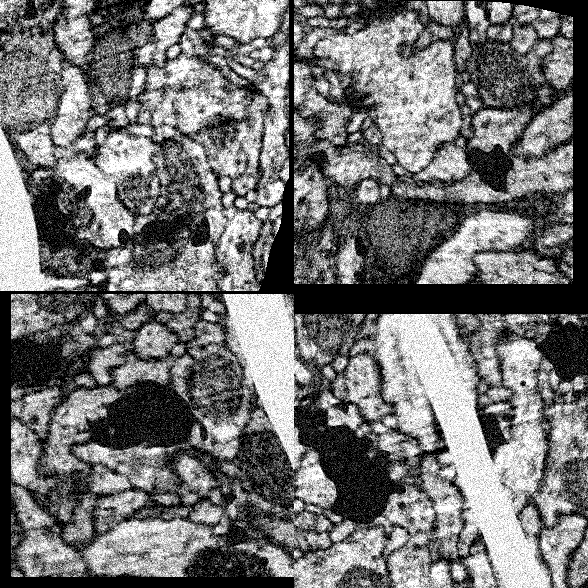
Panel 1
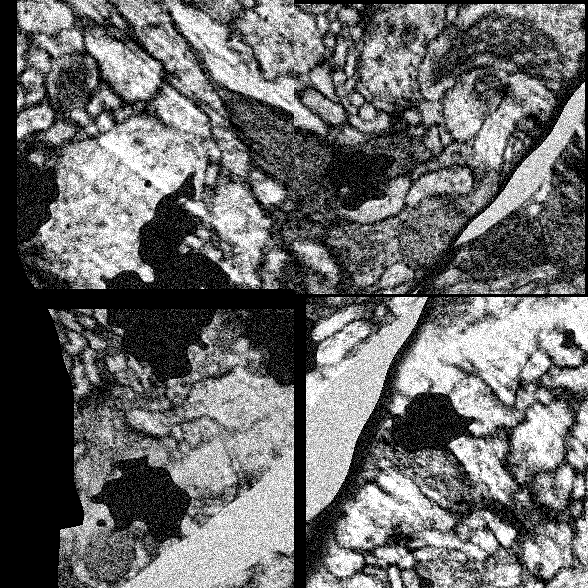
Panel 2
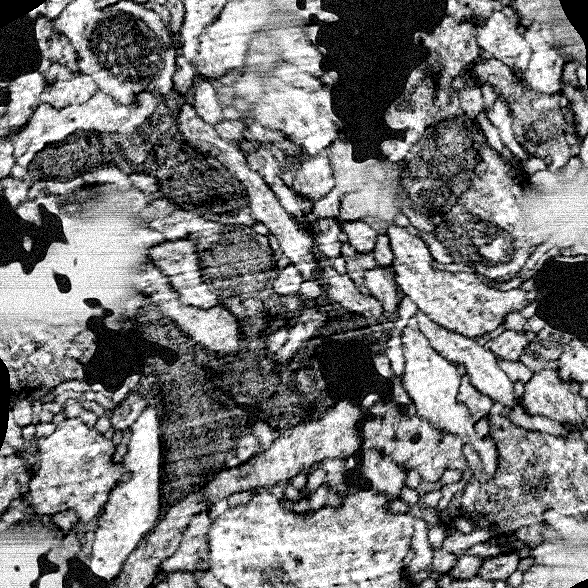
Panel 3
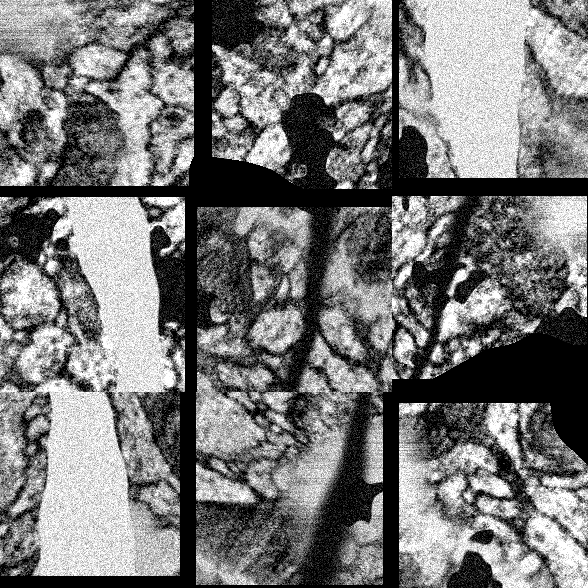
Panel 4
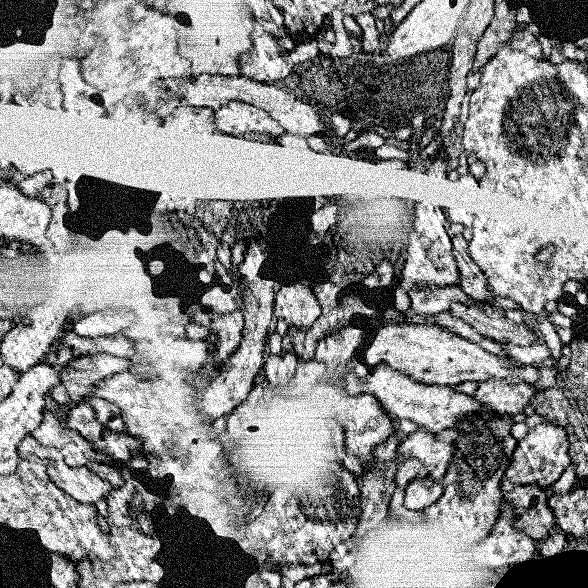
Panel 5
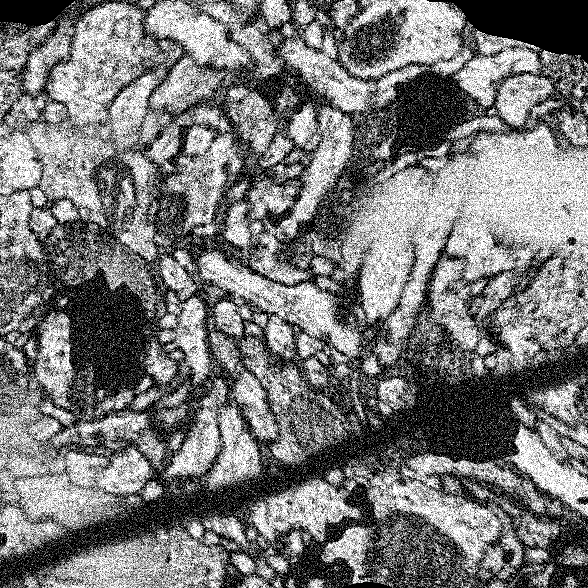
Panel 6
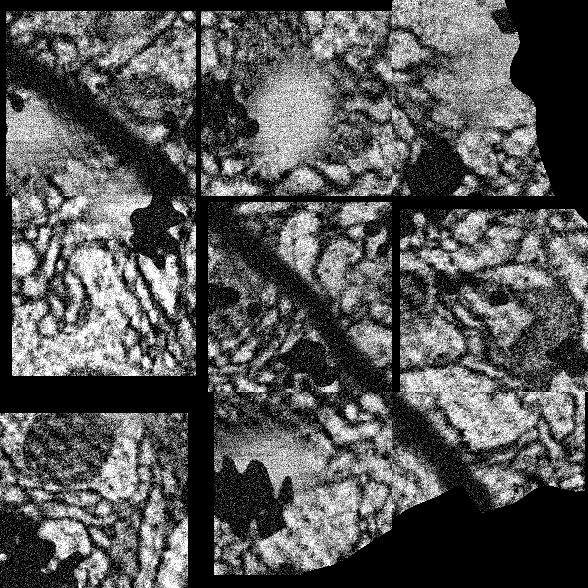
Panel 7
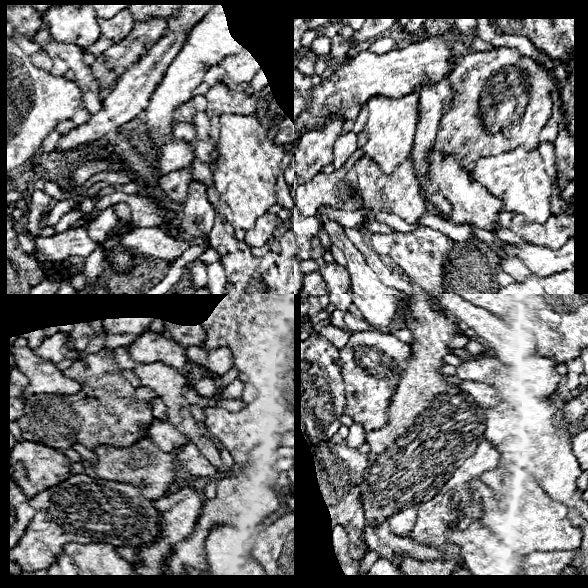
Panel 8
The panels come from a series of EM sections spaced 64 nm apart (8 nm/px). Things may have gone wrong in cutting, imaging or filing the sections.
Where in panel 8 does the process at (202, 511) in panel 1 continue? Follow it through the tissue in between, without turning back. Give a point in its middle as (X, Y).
(335, 277)

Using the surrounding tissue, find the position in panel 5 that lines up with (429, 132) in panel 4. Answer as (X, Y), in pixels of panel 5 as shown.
(482, 82)

